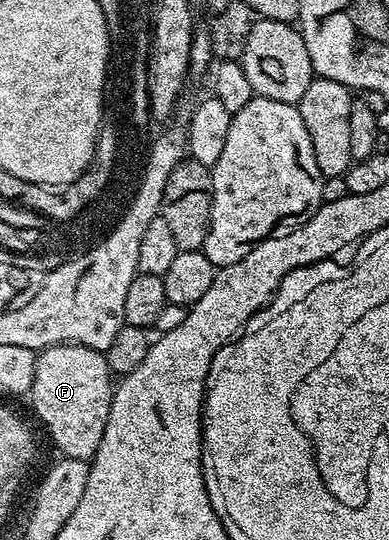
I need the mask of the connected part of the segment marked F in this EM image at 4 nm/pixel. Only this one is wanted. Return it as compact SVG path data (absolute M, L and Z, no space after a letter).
M53 345L37 354L34 385L28 394L62 457L89 462L104 439L115 386L105 352L83 345Z

